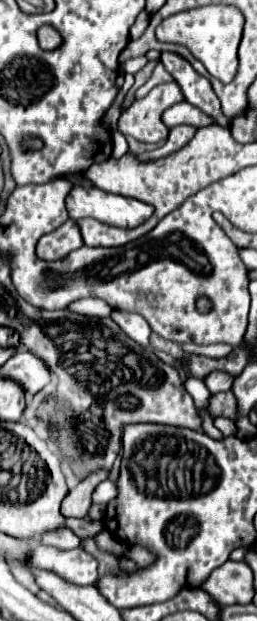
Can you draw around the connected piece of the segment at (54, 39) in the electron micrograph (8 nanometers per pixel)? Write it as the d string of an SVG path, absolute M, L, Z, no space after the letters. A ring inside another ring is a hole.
M50 27L50 33L38 33L38 43L42 49L56 49L62 43L62 37L54 27Z

